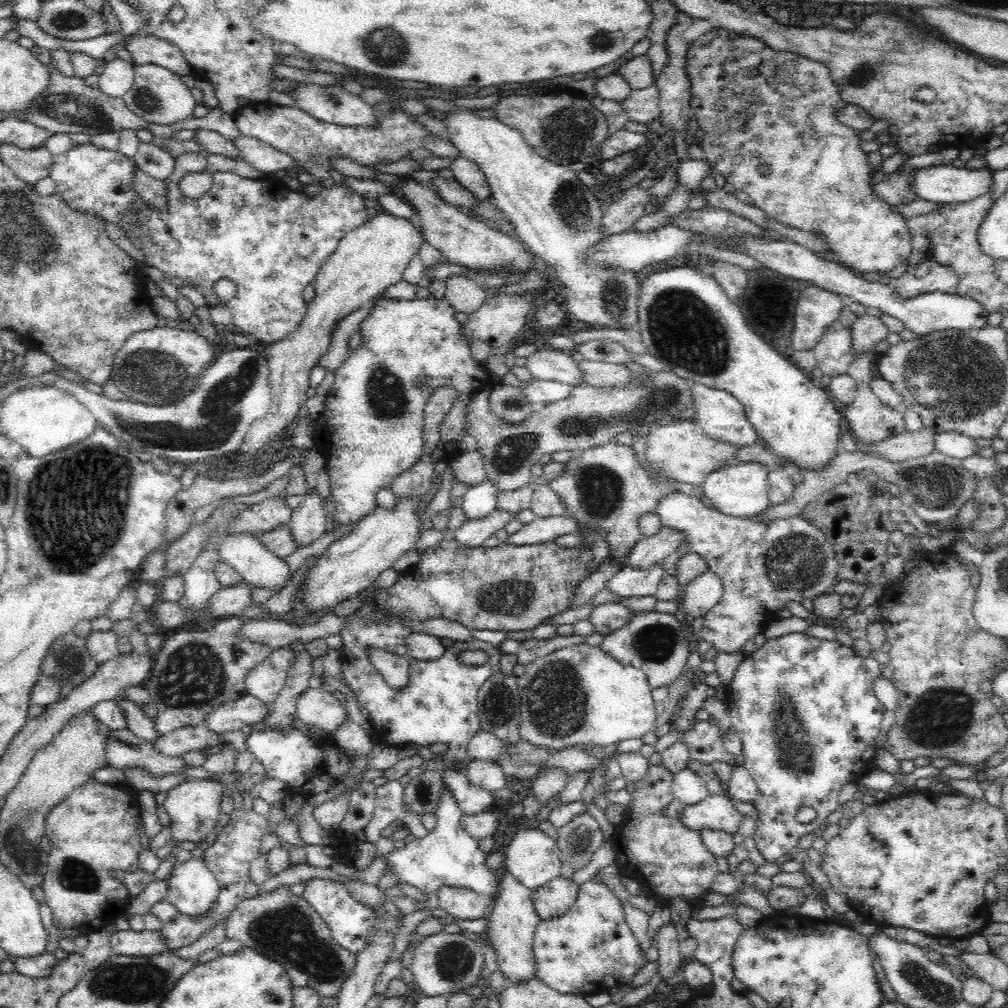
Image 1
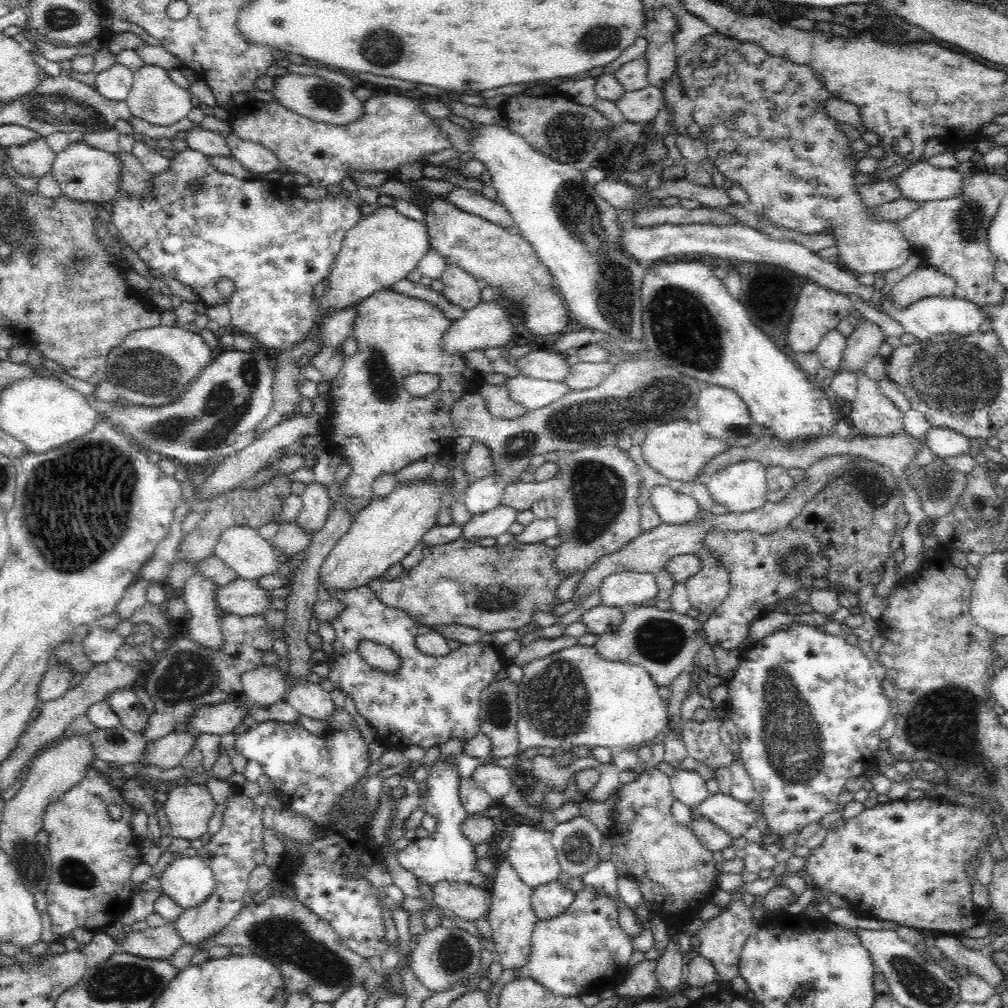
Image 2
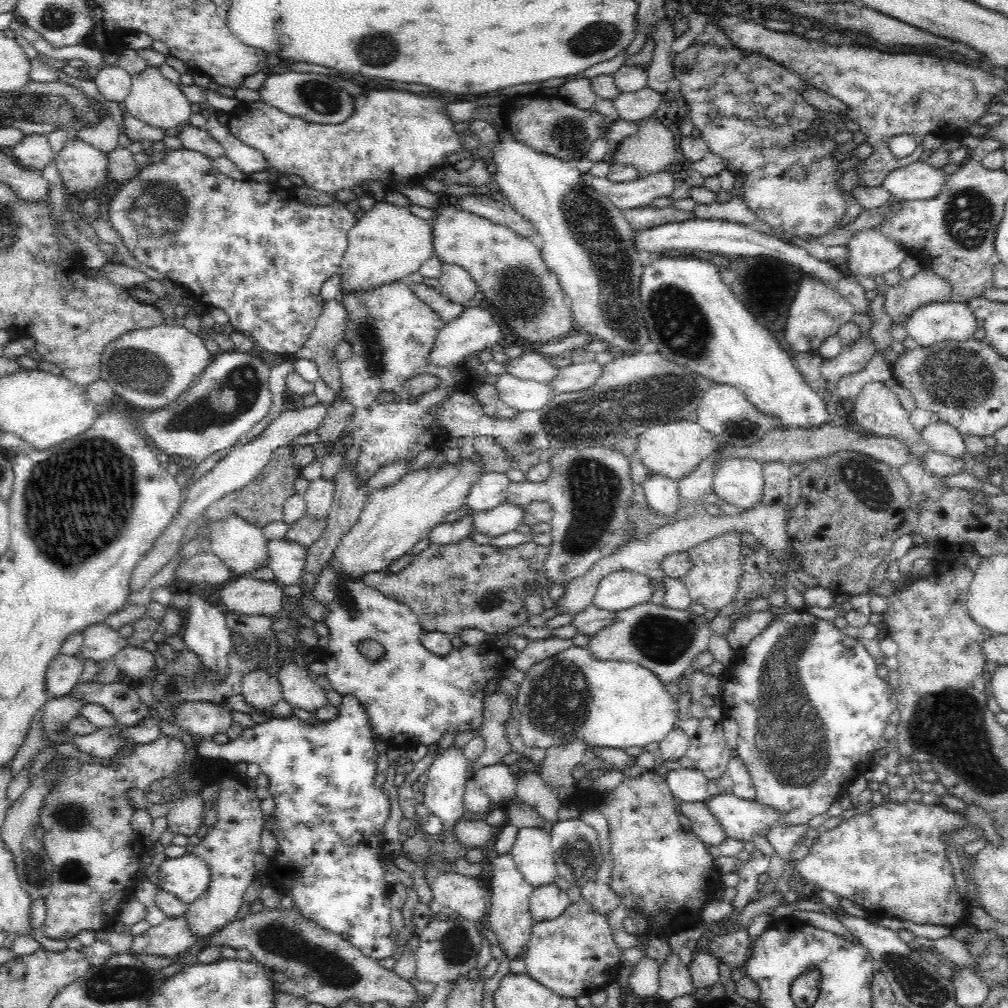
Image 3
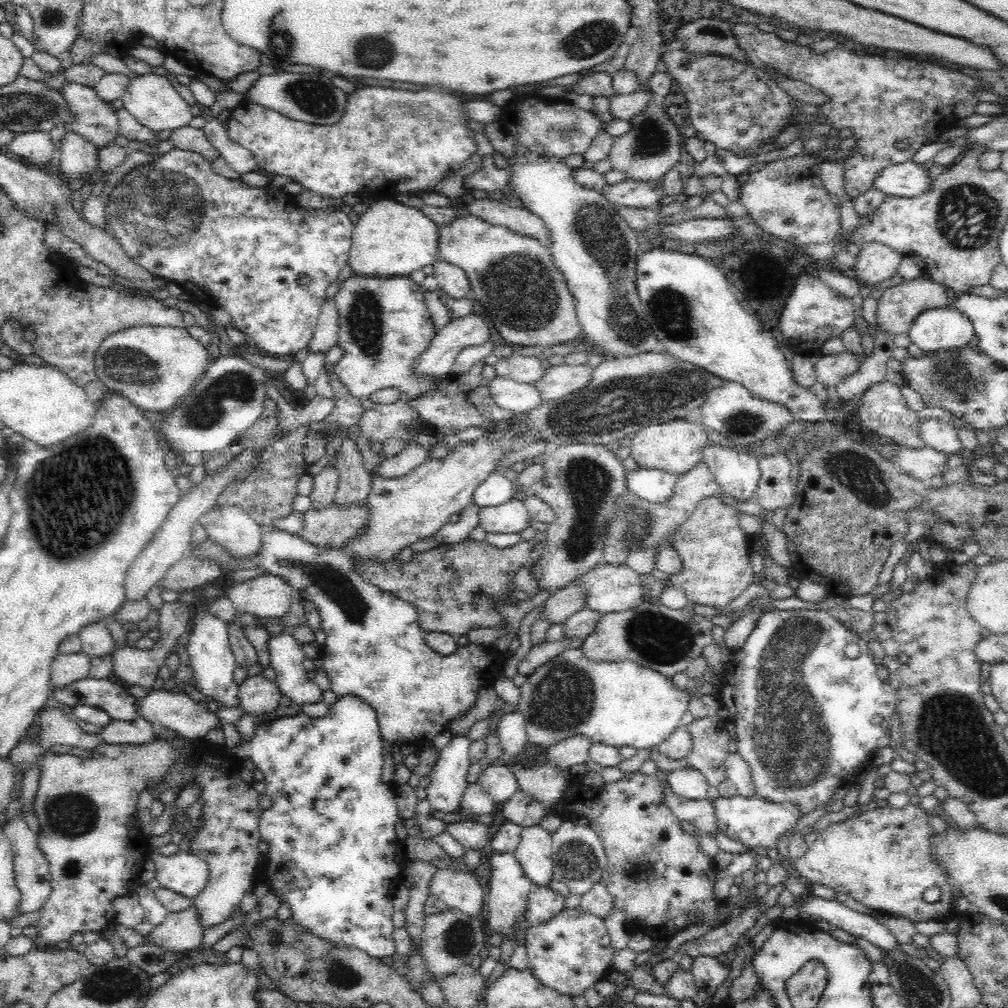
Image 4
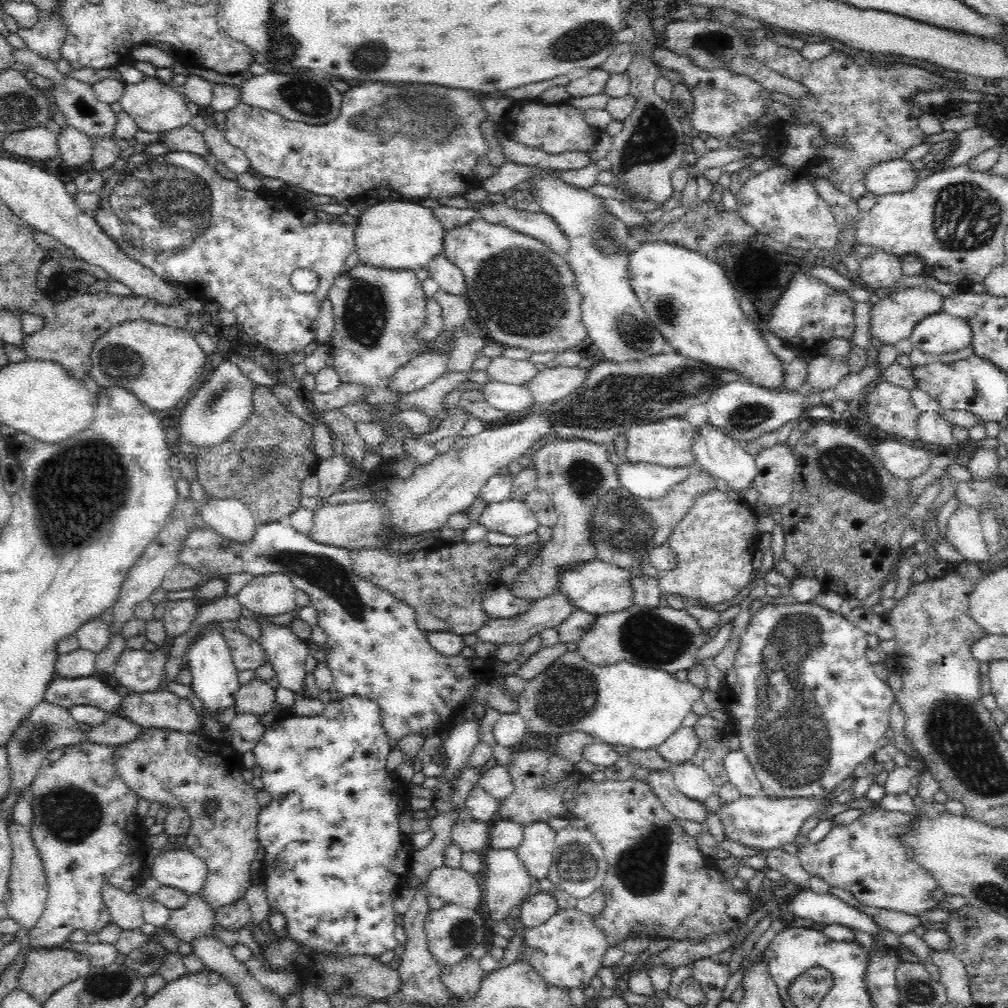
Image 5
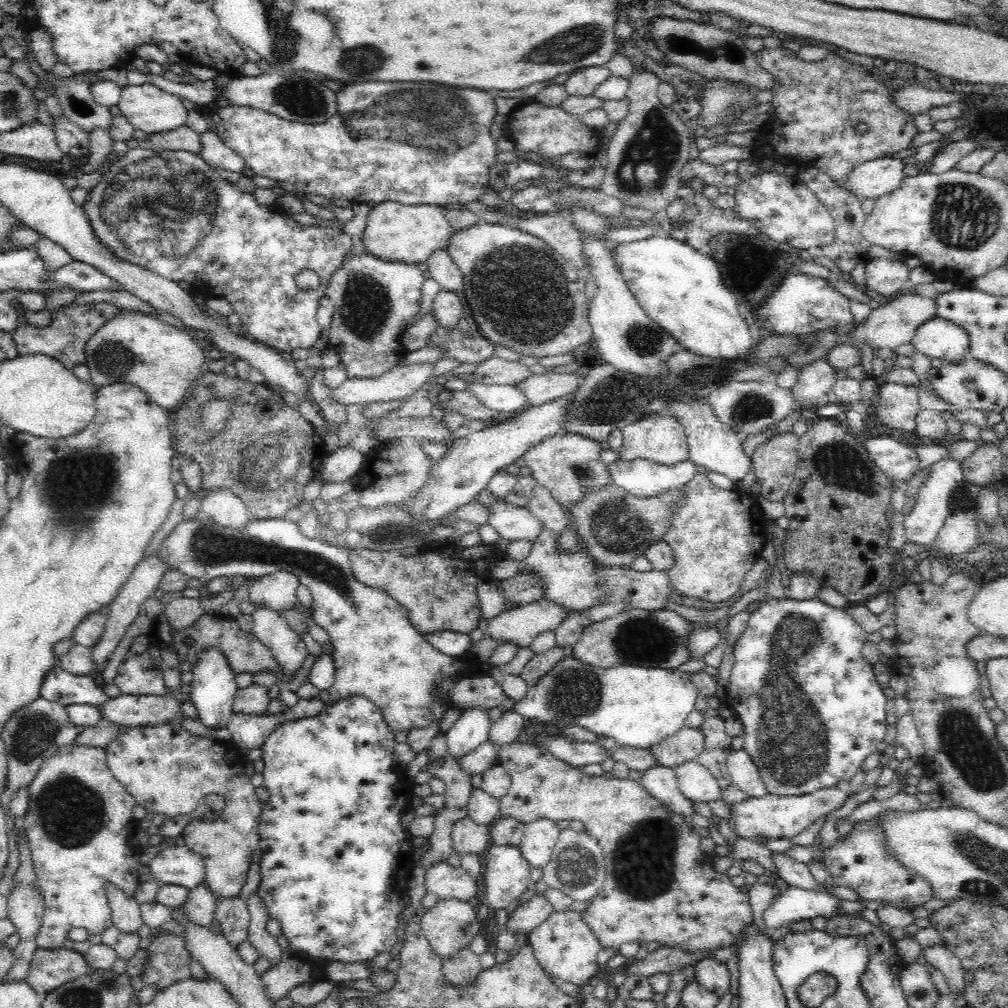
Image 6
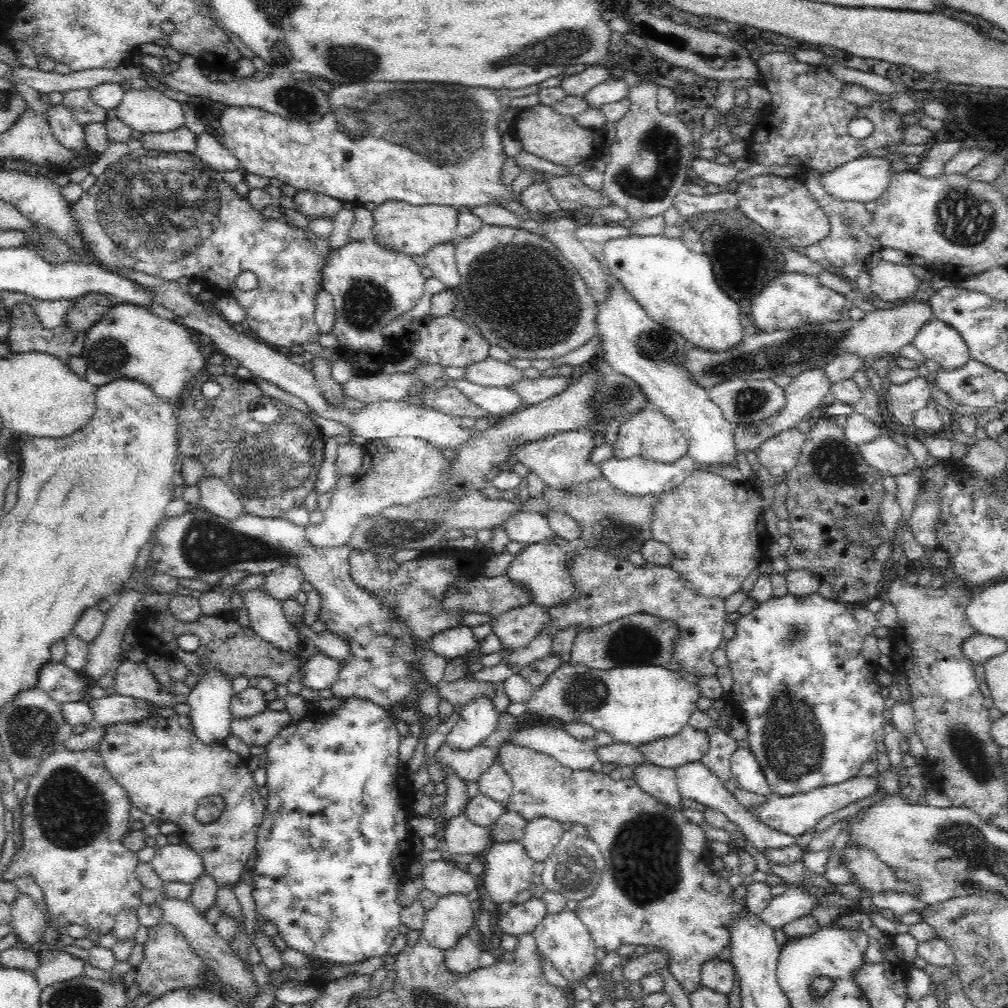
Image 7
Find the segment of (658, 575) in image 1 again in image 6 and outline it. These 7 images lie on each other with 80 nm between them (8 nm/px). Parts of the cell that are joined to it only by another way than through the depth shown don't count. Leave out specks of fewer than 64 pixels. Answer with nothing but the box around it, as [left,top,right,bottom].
[518,530,601,611]

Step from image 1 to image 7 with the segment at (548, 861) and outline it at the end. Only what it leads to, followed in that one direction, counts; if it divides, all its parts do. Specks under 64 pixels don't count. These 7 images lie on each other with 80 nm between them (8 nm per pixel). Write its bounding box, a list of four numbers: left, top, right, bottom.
[521,816,564,863]

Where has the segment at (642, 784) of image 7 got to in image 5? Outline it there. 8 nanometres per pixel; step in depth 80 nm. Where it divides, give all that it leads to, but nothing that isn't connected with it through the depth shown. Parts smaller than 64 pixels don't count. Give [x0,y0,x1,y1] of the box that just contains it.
[646,768,709,822]

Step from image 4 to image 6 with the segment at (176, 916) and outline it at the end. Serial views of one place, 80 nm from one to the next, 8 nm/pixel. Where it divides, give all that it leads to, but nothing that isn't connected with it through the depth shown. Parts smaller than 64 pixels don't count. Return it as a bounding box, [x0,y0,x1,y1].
[182,881,217,927]

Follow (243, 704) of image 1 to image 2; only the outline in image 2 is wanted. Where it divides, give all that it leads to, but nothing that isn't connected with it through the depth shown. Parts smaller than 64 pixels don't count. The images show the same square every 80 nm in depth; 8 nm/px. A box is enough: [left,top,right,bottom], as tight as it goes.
[188,701,247,737]

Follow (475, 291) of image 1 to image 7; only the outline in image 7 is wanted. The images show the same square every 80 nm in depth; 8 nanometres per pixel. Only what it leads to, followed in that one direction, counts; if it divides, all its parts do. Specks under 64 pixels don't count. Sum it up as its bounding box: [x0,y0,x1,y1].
[425,241,461,288]

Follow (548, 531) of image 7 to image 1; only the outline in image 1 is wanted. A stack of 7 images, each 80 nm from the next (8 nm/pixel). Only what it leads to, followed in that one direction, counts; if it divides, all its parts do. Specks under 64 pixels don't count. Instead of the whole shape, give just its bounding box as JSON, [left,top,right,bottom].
[453,508,514,548]

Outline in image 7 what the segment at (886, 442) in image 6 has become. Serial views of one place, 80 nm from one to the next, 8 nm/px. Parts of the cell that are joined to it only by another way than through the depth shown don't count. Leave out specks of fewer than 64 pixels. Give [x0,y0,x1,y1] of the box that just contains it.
[858,434,916,476]

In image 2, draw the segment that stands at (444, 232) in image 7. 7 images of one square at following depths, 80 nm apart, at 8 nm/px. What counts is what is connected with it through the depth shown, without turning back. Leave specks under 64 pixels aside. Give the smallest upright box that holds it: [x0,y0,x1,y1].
[315,206,431,322]

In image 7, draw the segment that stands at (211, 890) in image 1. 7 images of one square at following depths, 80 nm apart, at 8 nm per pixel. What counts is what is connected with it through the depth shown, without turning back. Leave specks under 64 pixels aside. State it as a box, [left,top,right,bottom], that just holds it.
[149,843,205,884]

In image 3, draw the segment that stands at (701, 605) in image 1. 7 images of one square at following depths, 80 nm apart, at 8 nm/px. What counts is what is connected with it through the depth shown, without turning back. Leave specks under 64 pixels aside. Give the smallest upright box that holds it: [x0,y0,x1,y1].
[679,530,743,611]

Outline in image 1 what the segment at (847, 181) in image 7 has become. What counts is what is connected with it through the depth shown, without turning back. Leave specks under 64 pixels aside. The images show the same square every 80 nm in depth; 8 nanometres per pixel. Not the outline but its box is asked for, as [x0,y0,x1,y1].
[909,165,992,203]

